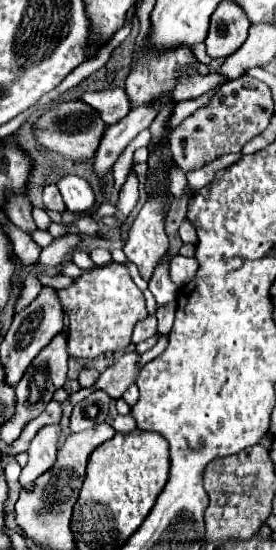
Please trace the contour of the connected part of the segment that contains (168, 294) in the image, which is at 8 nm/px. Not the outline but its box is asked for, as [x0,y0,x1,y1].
[149,254,177,306]

